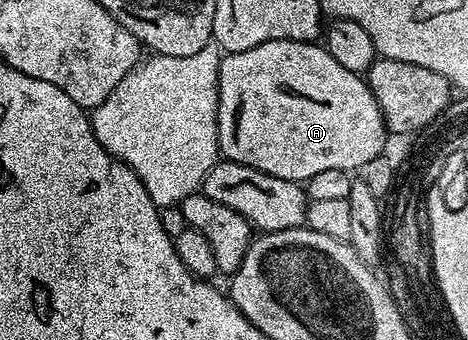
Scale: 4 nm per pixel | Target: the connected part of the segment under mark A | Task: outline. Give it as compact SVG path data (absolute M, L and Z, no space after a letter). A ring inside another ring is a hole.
M277 40L276 42L264 42L252 50L243 52L225 53L220 62L218 74L218 151L223 157L232 162L240 162L244 166L252 166L256 170L264 170L264 174L272 174L276 178L284 178L295 182L305 182L312 178L312 174L320 174L320 170L360 170L372 158L383 155L382 139L387 139L386 124L382 121L382 111L372 94L370 85L359 73L352 70L344 70L332 54L326 52L321 43L296 42L295 40Z

